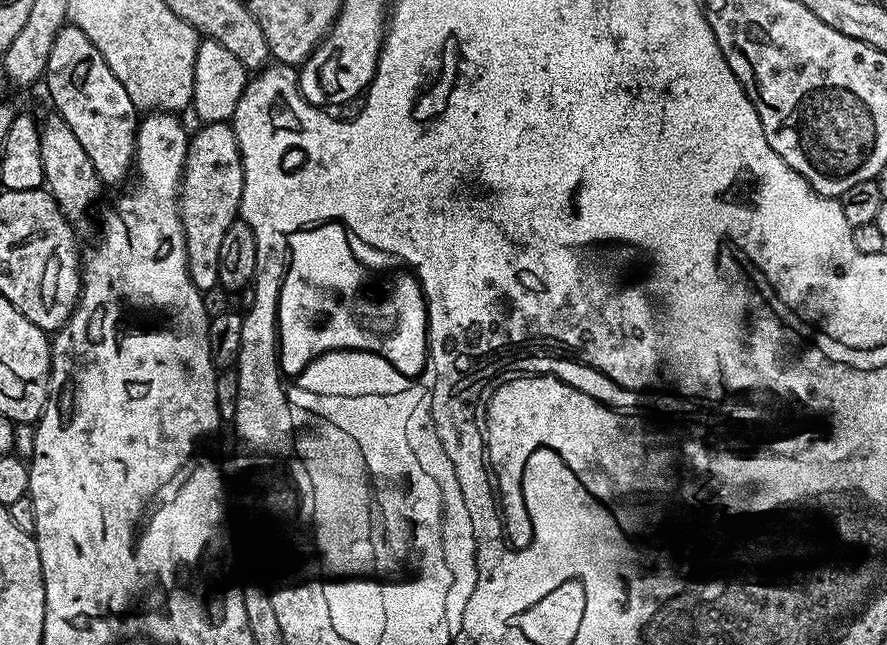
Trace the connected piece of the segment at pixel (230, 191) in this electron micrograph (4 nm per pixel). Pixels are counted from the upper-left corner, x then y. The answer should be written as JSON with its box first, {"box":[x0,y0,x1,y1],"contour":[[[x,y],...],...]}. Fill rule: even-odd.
{"box":[180,123,244,294],"contour":[[[231,123],[199,125],[197,132],[191,133],[188,142],[188,153],[184,163],[184,177],[180,180],[180,217],[186,244],[188,273],[194,286],[202,294],[218,285],[218,249],[222,247],[222,237],[230,222],[238,218],[242,186],[244,185],[244,162],[238,150],[238,138],[234,134]]]}

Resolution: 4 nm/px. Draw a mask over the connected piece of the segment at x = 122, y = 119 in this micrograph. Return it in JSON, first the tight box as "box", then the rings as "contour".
{"box":[42,22,138,185],"contour":[[[70,22],[58,30],[50,60],[42,77],[48,83],[48,96],[64,124],[74,130],[82,150],[94,162],[94,170],[105,185],[120,184],[129,179],[136,159],[136,126],[138,109],[126,94],[126,86],[114,78],[114,70],[106,66],[106,58],[98,54],[98,46]]]}

